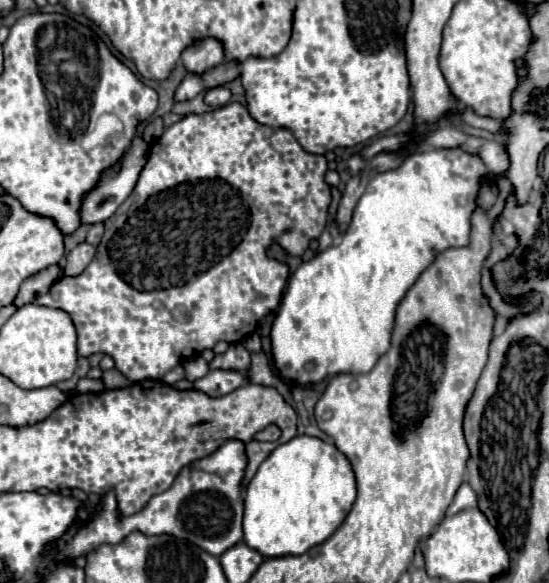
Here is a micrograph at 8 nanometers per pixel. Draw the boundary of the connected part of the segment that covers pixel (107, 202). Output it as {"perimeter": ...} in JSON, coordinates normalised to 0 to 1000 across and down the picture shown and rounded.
{"perimeter":[[[246,237],[235,261],[202,288],[195,288],[169,329],[151,343],[148,381],[173,384],[191,381],[242,329],[250,302],[268,274],[268,247]]]}

